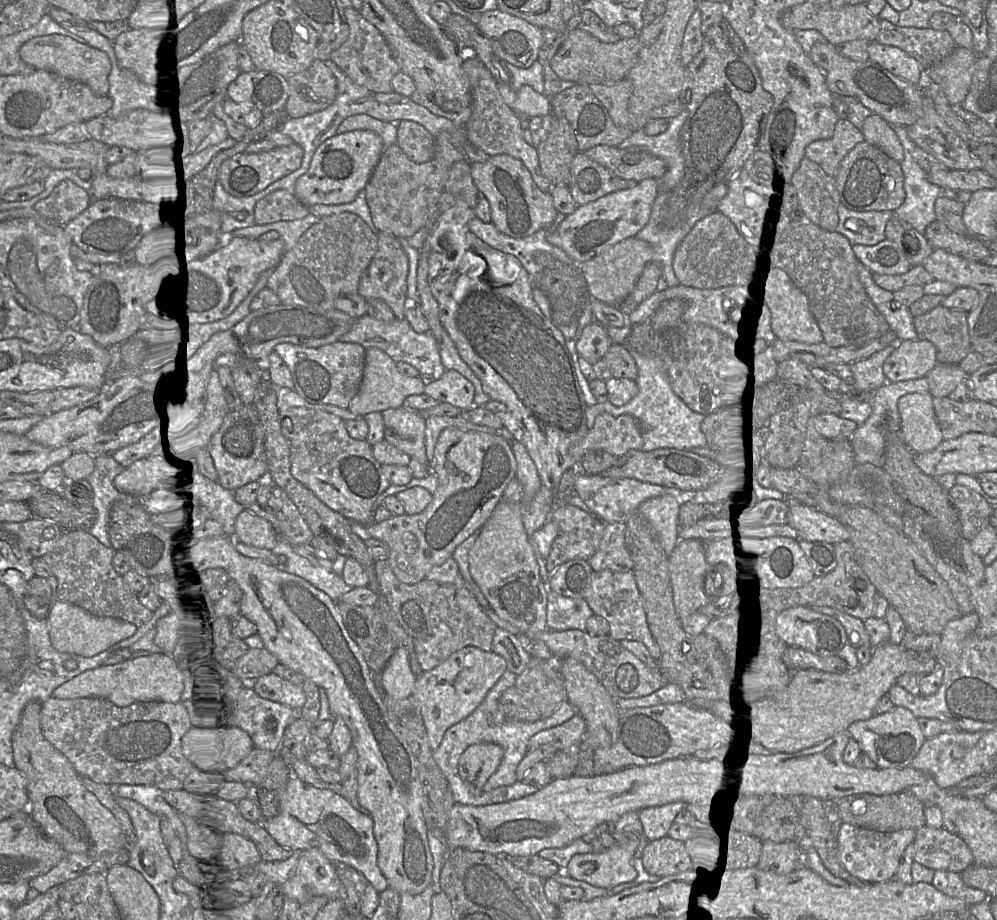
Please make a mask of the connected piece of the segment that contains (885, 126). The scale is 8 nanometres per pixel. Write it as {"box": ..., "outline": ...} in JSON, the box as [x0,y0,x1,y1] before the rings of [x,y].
{"box":[861,113,904,163],"outline":[[[873,113],[867,117],[863,122],[861,131],[866,142],[878,147],[898,163],[903,161],[904,149],[894,126],[881,116]]]}

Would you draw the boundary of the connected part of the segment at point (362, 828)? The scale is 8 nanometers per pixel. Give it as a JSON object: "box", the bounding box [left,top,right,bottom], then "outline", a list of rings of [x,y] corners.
{"box":[262,773,389,893],"outline":[[[291,773],[280,802],[279,814],[262,820],[262,824],[281,847],[291,851],[316,847],[337,866],[349,866],[360,872],[378,893],[389,888],[377,864],[378,845],[373,832],[373,819],[356,810],[341,795],[316,788]]]}

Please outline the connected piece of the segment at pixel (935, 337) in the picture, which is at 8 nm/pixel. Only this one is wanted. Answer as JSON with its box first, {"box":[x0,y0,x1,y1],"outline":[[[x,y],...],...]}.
{"box":[913,305,971,365],"outline":[[[939,305],[924,315],[913,317],[919,340],[929,341],[936,347],[938,364],[958,365],[971,351],[967,314],[961,310],[952,310]]]}

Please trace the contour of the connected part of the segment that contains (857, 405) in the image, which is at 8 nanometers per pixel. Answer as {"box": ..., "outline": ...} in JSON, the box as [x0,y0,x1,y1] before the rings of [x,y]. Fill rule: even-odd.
{"box":[838,344,930,466],"outline":[[[895,344],[888,345],[870,357],[850,364],[856,393],[842,397],[842,409],[838,416],[852,420],[857,424],[857,428],[849,439],[854,451],[855,464],[870,463],[881,466],[887,434],[890,432],[899,433],[900,431],[898,400],[906,394],[928,393],[930,391],[926,377],[886,382],[883,364],[894,348]]]}

